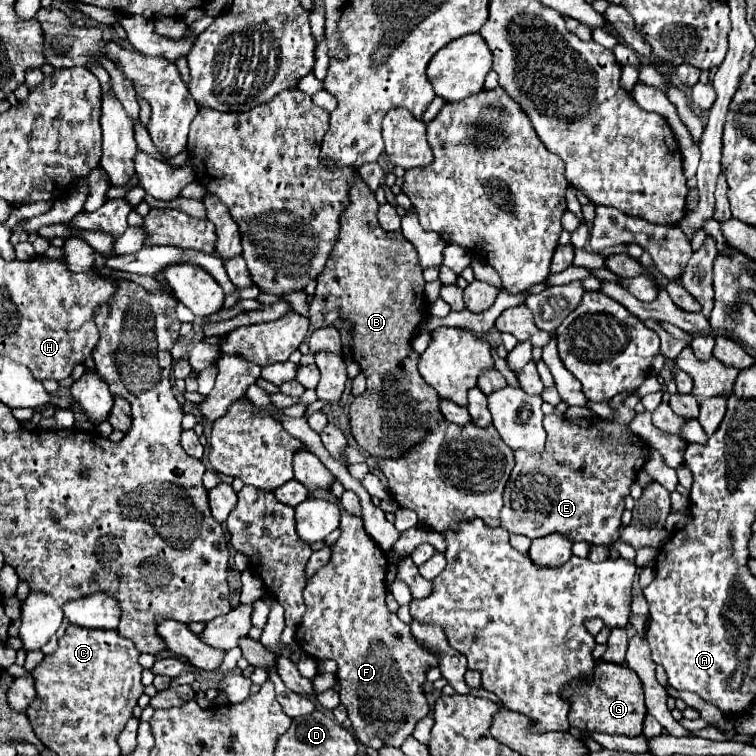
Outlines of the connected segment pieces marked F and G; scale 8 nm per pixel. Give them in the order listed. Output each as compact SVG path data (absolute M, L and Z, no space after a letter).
M331 490L311 492L309 498L339 504L341 536L331 546L331 560L307 580L303 590L307 612L297 628L295 640L311 658L331 658L339 664L339 694L349 712L355 736L375 750L383 748L385 742L401 748L403 740L411 736L417 720L429 712L421 684L425 682L425 670L437 666L437 660L415 642L409 624L403 624L397 614L389 612L385 604L387 558L367 536L363 520L349 514Z
M599 662L595 668L593 682L583 684L575 680L569 684L569 688L565 688L563 696L571 702L569 722L573 728L579 728L585 732L625 734L625 736L639 736L643 730L643 718L647 714L643 684L639 676L625 664Z

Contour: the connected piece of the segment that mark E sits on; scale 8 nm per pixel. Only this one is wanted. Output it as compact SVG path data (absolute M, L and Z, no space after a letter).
M619 404L615 408L613 420L601 420L595 428L579 428L565 418L555 414L545 416L543 426L547 430L547 446L543 454L515 452L515 468L507 480L503 492L501 508L501 526L509 534L523 534L527 538L541 538L551 532L569 534L573 542L585 540L591 544L611 544L619 538L621 514L625 510L623 498L629 494L631 482L637 478L639 470L647 458L647 446L635 436L627 426L635 418L635 410Z

